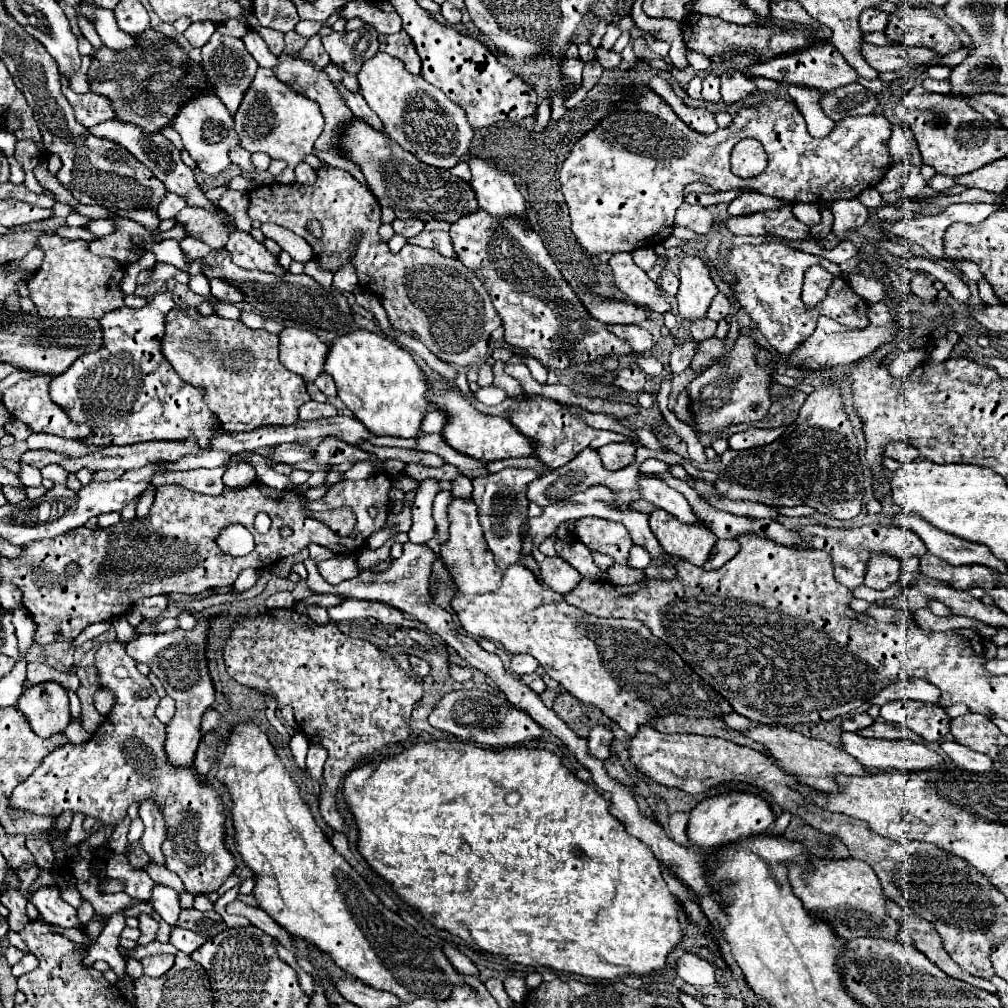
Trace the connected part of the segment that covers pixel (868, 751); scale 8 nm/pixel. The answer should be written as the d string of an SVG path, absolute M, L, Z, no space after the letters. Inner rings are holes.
M842 732L840 744L844 752L848 752L866 768L878 768L878 770L898 768L906 772L918 772L918 770L928 770L942 762L942 758L934 750L910 740L890 742L890 740L864 738L854 732Z

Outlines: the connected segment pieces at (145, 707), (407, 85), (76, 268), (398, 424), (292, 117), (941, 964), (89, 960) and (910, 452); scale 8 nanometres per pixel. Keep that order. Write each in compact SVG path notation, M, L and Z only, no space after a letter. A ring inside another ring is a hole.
M118 642L112 644L102 644L96 652L96 668L100 676L102 688L108 688L116 694L116 704L112 712L106 716L102 726L96 730L96 734L84 742L84 744L66 744L62 748L56 748L46 760L22 782L14 788L8 808L10 810L22 810L22 812L32 812L32 814L42 814L42 816L54 816L58 818L62 812L82 812L84 816L92 816L94 820L102 820L102 824L118 824L128 810L128 804L136 802L140 804L142 800L156 800L160 806L166 826L168 826L168 836L166 842L162 844L162 852L166 856L164 866L178 874L186 892L200 896L200 894L212 894L216 892L224 880L234 872L234 858L232 854L224 848L224 804L220 802L218 794L214 788L204 784L194 776L194 770L176 770L166 764L164 752L162 752L162 740L166 738L166 726L156 720L154 710L160 702L156 690L152 688L148 676L142 676L136 668L136 662L126 654L124 646ZM140 690L148 690L148 698L138 698L136 694Z
M378 52L362 66L358 82L366 104L382 120L384 134L412 152L420 162L450 170L468 152L474 130L466 120L466 112L422 76L410 76L398 58Z
M40 236L36 242L44 250L42 266L28 280L30 300L46 318L102 318L106 312L124 306L120 280L124 268L114 258L100 258L88 250L84 240L68 240L60 236Z
M352 330L330 342L324 372L336 382L338 396L346 408L350 408L376 436L410 438L420 432L428 408L424 398L426 382L410 352L400 348L396 342L370 330Z
M262 66L258 68L252 86L244 94L242 104L234 114L234 132L244 150L264 152L270 158L286 160L286 169L275 178L276 182L281 184L295 182L295 167L298 162L304 160L304 156L312 152L314 142L322 134L322 130L324 130L324 118L320 114L318 104L314 104L304 96L298 96L296 92L290 92L290 88L286 88L286 84L280 82L270 68L262 68Z
M908 914L906 918L900 920L900 926L902 928L900 928L900 936L898 938L900 938L902 944L914 946L918 952L922 952L930 962L934 962L948 976L954 976L956 980L968 982L972 986L978 986L982 990L988 990L988 992L996 994L996 986L992 982L982 980L982 978L974 978L974 976L966 974L966 972L962 972L958 968L958 964L954 964L950 960L950 956L946 956L938 932L934 932L934 928L926 920L922 920L916 914Z
M116 912L108 918L104 930L100 932L100 936L96 938L94 946L88 948L88 956L86 956L86 964L94 964L96 960L104 960L110 964L110 968L116 972L116 976L124 978L124 958L118 954L116 946L118 946L118 936L124 930L124 912Z
M890 442L890 444L884 446L884 454L888 458L896 458L900 464L906 464L910 460L920 458L918 450L910 442Z

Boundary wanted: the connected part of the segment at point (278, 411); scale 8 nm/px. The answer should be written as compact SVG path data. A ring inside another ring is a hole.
M176 306L166 316L166 336L162 340L162 352L172 368L196 388L204 388L206 404L218 414L226 432L250 432L260 426L290 426L298 420L298 408L308 402L304 380L282 368L278 360L278 336L268 330L250 330L240 320L224 320L216 314L204 318L196 308L188 312Z

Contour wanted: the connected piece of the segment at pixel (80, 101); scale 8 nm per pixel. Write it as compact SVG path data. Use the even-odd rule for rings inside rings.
M66 80L62 82L62 92L64 96L68 98L70 106L74 108L74 116L78 120L78 124L82 126L96 126L100 122L106 122L106 120L112 120L114 118L114 110L112 110L112 104L110 100L98 96L98 94L76 94L68 88Z

